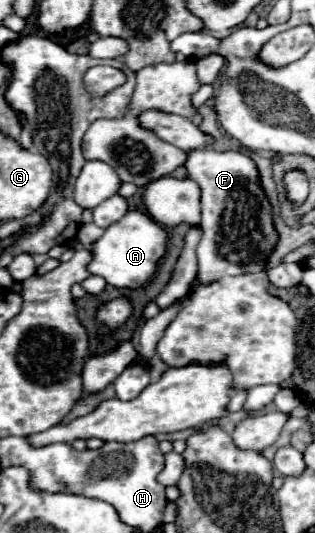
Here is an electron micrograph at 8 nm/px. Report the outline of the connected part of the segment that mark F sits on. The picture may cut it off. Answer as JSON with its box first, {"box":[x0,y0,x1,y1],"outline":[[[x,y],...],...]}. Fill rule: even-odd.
{"box":[185,151,277,285],"outline":[[[191,151],[185,163],[187,173],[201,187],[201,241],[197,245],[201,285],[211,285],[221,277],[265,271],[267,257],[277,245],[273,209],[259,183],[257,163],[239,151]]]}

